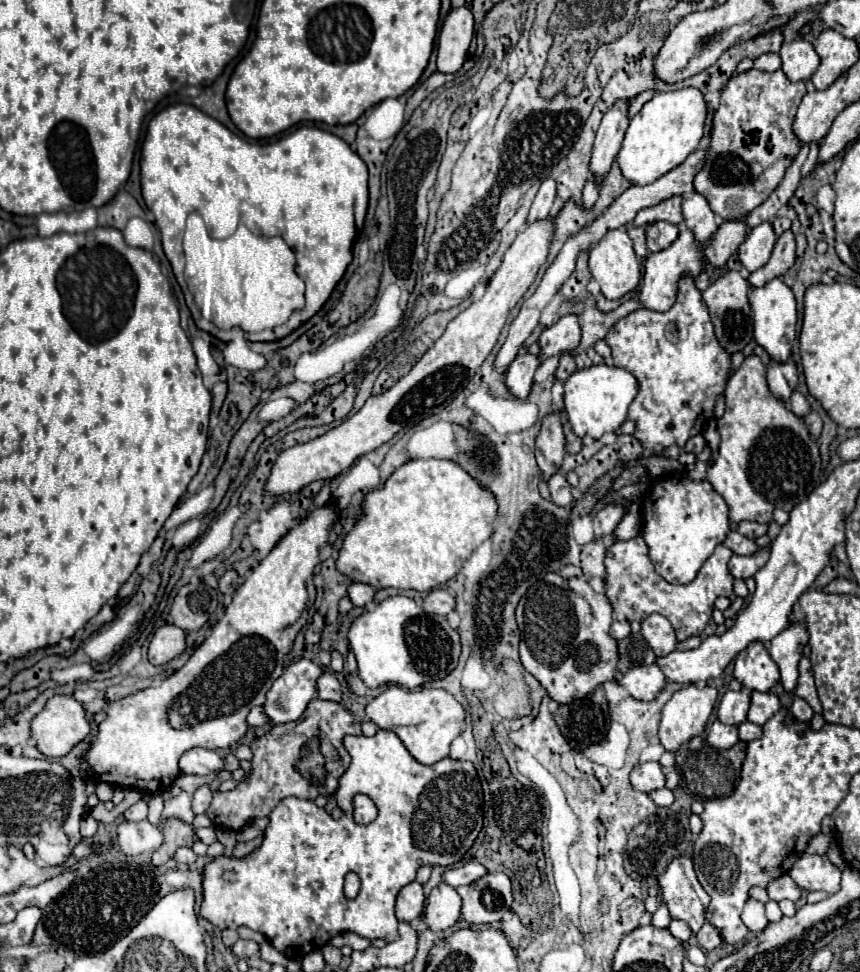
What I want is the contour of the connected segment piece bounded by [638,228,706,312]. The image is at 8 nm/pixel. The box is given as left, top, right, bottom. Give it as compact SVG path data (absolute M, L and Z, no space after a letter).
M682 230L680 236L672 242L672 246L668 246L666 250L660 252L652 252L650 256L646 256L644 262L644 276L642 276L642 288L638 292L638 300L644 308L648 310L656 310L656 312L666 312L674 302L676 302L676 290L678 290L678 280L680 276L688 274L692 278L696 278L700 274L700 258L702 258L702 250L706 248L706 244L696 244L694 234L690 230Z

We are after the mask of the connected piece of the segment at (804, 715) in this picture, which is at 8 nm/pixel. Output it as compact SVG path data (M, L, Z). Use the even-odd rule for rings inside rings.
M794 696L794 702L792 702L792 708L790 708L790 712L792 712L792 716L794 716L796 720L802 720L802 722L808 722L808 720L812 720L812 716L814 716L814 712L812 712L810 704L808 704L806 700L798 698L798 696Z

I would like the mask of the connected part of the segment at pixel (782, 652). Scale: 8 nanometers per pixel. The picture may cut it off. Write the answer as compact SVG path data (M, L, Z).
M788 624L784 632L780 632L776 638L770 640L768 652L772 660L780 668L780 680L784 684L784 690L792 692L798 682L798 662L802 658L802 650L808 644L808 630L804 624Z

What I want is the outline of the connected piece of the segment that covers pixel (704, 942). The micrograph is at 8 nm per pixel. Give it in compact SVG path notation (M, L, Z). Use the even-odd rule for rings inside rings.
M708 922L700 928L700 932L696 934L696 940L698 940L698 946L700 946L702 950L706 950L706 952L710 952L710 950L714 950L716 946L722 944L722 940L720 940L720 930L718 930L716 926L708 924Z

